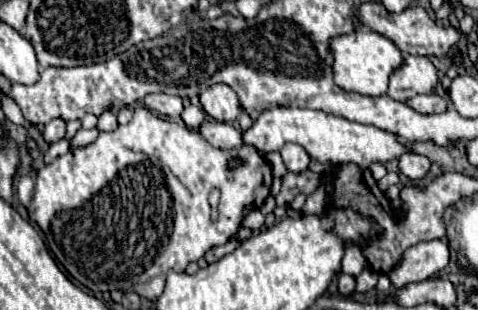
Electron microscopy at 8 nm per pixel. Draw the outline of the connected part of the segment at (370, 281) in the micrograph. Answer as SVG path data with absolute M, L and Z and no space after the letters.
M363 270L357 278L355 278L355 292L369 292L375 288L379 274L371 272L371 270Z

